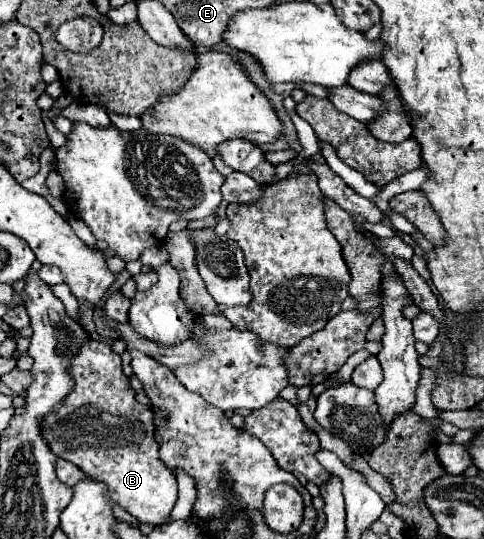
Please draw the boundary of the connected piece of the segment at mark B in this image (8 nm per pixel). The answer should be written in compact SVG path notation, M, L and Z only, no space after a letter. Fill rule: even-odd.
M91 339L91 343L85 343L79 349L75 361L71 361L71 377L75 379L75 389L67 395L67 399L63 399L63 403L59 403L47 421L43 421L43 433L51 451L57 457L75 463L85 475L105 483L117 505L129 511L139 523L169 523L171 509L177 503L177 481L173 471L159 459L153 411L135 399L135 391L131 389L129 379L121 369L121 357L115 355L105 341Z

